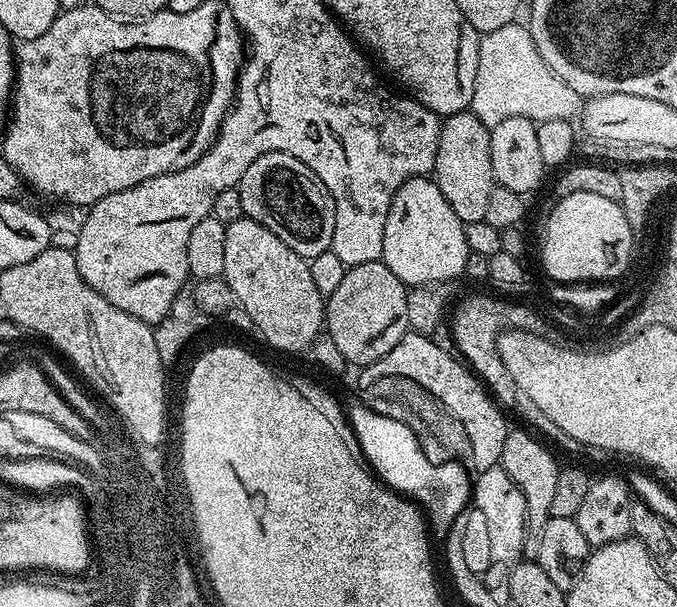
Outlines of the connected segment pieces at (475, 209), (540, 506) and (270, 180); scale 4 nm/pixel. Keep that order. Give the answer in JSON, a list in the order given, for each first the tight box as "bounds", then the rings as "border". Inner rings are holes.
[{"bounds":[434,111,497,225],"border":[[[472,111],[443,117],[434,179],[438,190],[442,190],[442,195],[446,197],[446,202],[450,202],[450,210],[458,214],[461,222],[466,225],[484,219],[490,190],[497,183],[492,177],[490,166],[490,129]]]},{"bounds":[499,427,561,562],"border":[[[513,427],[506,434],[506,442],[502,442],[502,454],[500,455],[499,467],[510,474],[514,486],[522,490],[522,498],[526,502],[526,531],[524,534],[524,555],[523,559],[528,562],[535,562],[538,558],[538,542],[542,526],[551,518],[550,506],[554,499],[554,489],[558,483],[558,474],[561,465],[556,464],[552,452],[540,440],[535,440],[528,432]]]},{"bounds":[238,152,336,261],"border":[[[281,152],[262,154],[250,162],[250,170],[242,174],[238,187],[245,217],[276,234],[295,254],[310,261],[331,249],[336,217],[334,198],[306,162]]]}]

